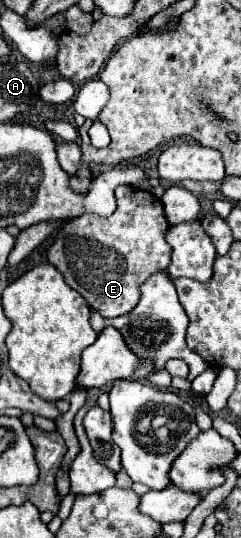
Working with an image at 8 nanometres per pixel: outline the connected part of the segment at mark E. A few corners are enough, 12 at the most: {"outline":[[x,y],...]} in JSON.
{"outline":[[118,186],[70,220],[48,260],[92,310],[136,308],[170,264],[162,202]]}

